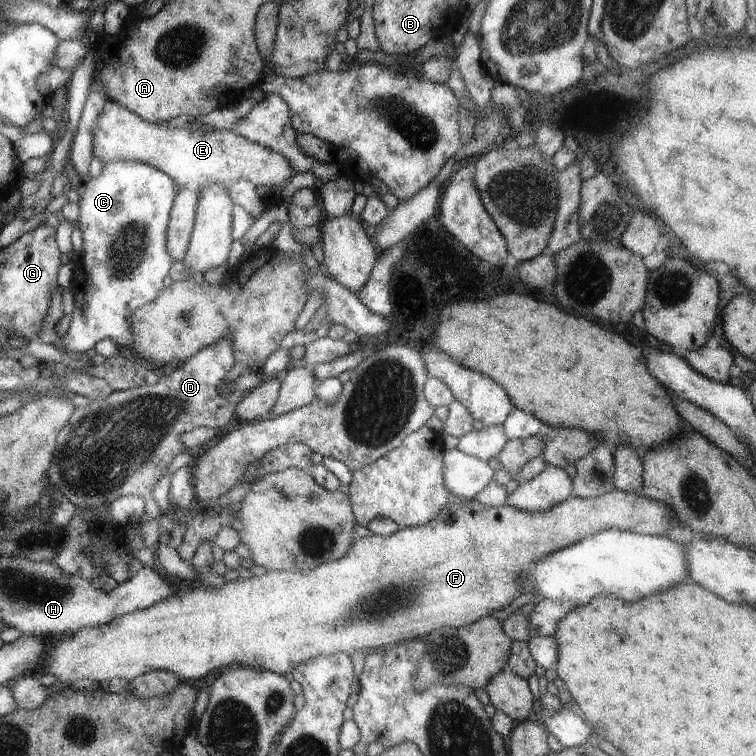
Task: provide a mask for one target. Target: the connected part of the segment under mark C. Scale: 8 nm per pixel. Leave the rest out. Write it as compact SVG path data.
M128 160L103 163L99 176L86 176L80 187L83 192L77 203L82 248L74 257L76 262L73 281L69 286L73 296L73 309L68 327L60 338L59 348L61 351L67 349L77 354L85 353L98 340L110 338L127 352L123 354L125 357L136 358L136 355L128 350L133 338L128 316L159 294L163 287L163 278L175 262L165 246L165 227L178 188L173 180L160 170L148 164Z

